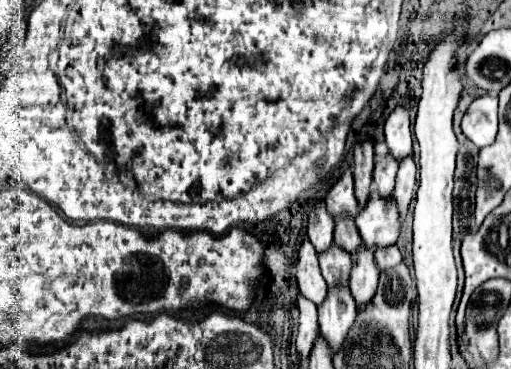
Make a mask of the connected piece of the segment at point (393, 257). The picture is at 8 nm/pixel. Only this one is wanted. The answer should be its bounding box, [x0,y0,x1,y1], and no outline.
[374,245,402,271]

